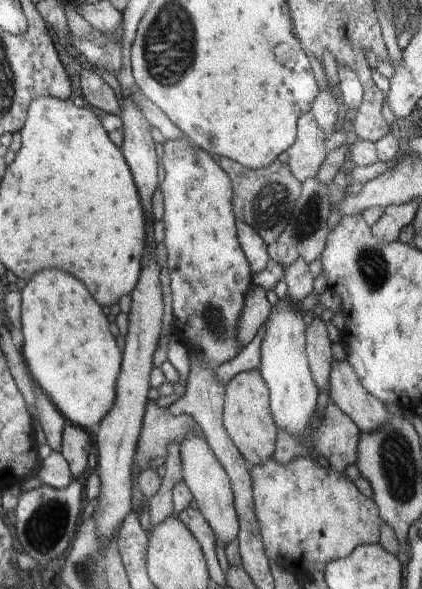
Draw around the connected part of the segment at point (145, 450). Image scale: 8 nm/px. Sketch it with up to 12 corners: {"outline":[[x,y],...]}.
{"outline":[[148,400],[135,450],[137,472],[167,457],[169,442],[203,430],[195,418]]}

